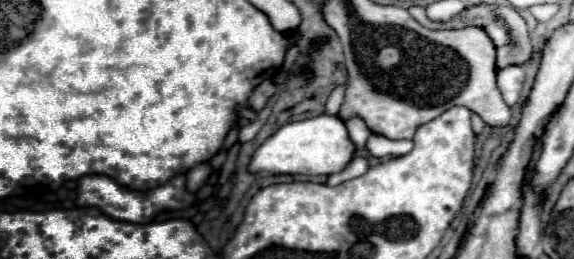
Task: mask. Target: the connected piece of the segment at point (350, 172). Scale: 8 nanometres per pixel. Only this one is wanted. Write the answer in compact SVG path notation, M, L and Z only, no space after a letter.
M354 158L342 172L336 172L336 174L332 174L330 178L328 178L328 182L326 184L330 184L330 186L336 186L336 184L340 184L340 182L346 182L346 180L350 180L350 178L356 178L356 176L362 176L364 172L368 170L368 160L366 158Z

